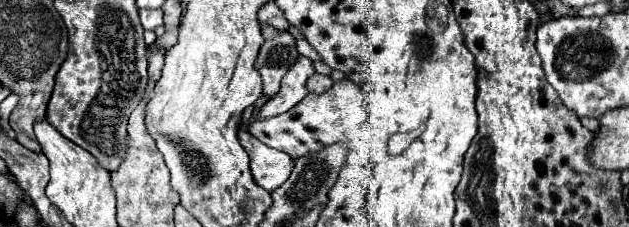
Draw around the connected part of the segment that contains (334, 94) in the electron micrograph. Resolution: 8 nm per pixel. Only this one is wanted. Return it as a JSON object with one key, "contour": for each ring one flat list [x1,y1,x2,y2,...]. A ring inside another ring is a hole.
{"contour":[[341,80,335,82,325,94,307,94,297,106,293,106,285,114,279,114,265,122,251,122,249,132,263,144,281,150,295,160,307,156,309,152,319,152,329,144,343,142,343,132,365,122,365,118,367,110,363,90,353,82]]}

